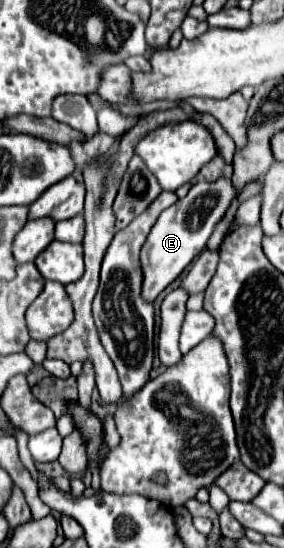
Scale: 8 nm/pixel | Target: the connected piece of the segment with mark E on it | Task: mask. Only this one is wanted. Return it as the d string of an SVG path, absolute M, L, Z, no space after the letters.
M217 178L215 182L197 182L191 186L189 194L183 200L177 200L173 206L161 212L159 220L151 228L149 238L141 248L141 266L145 274L143 298L153 302L161 290L165 290L189 264L197 258L213 234L215 226L227 214L231 202L237 198L237 188L231 178Z

